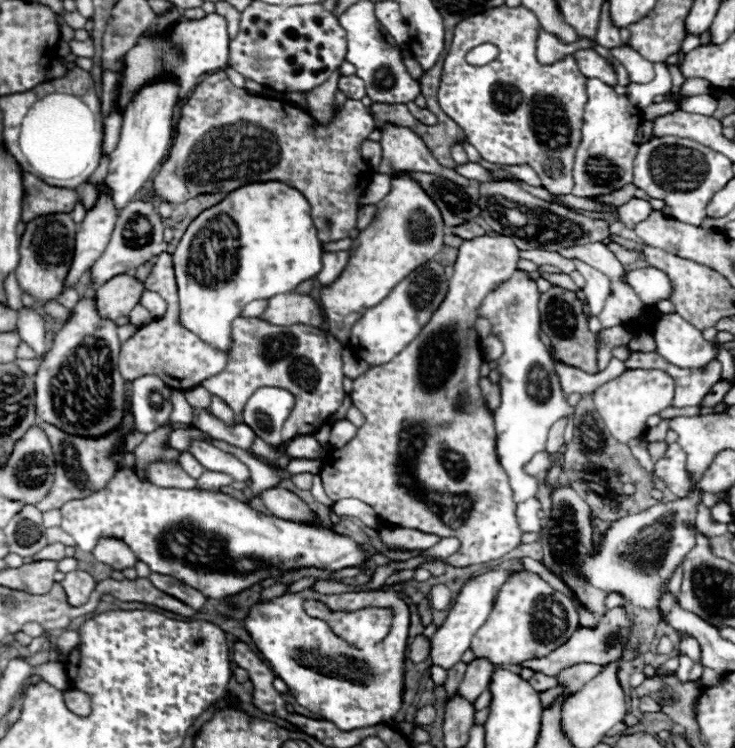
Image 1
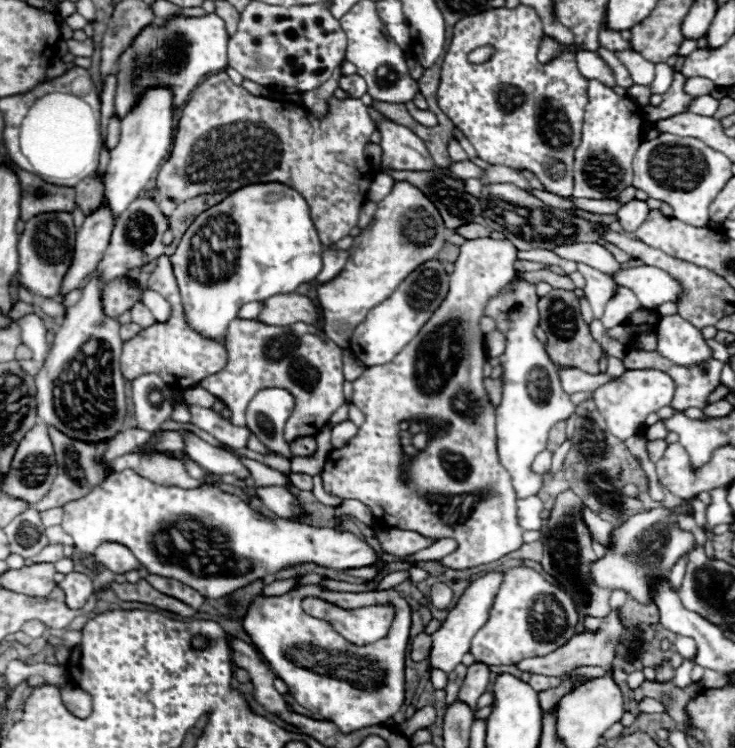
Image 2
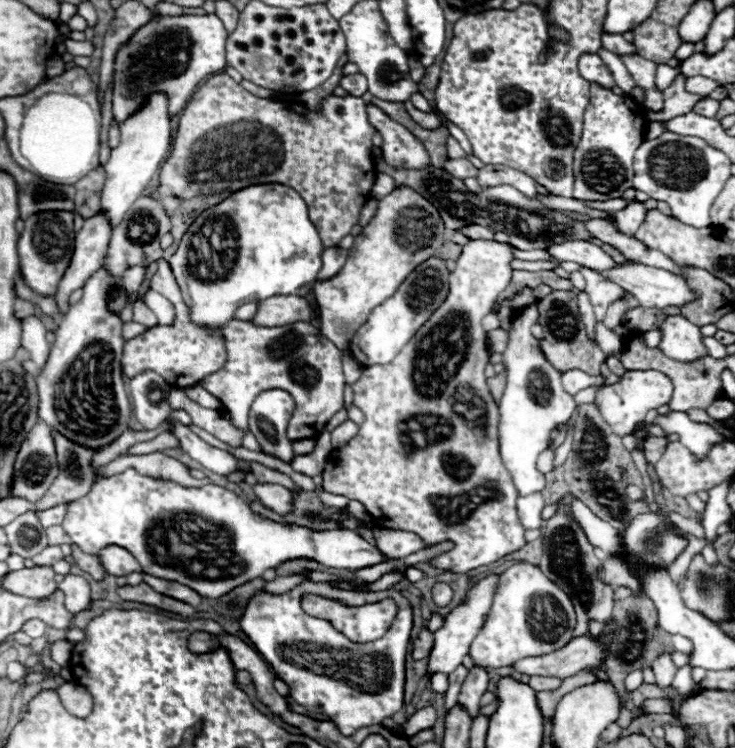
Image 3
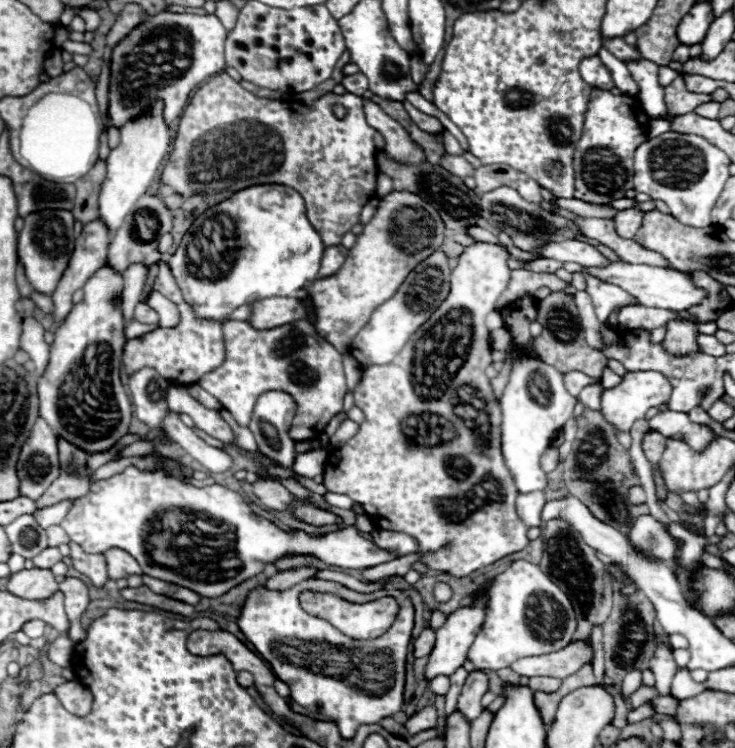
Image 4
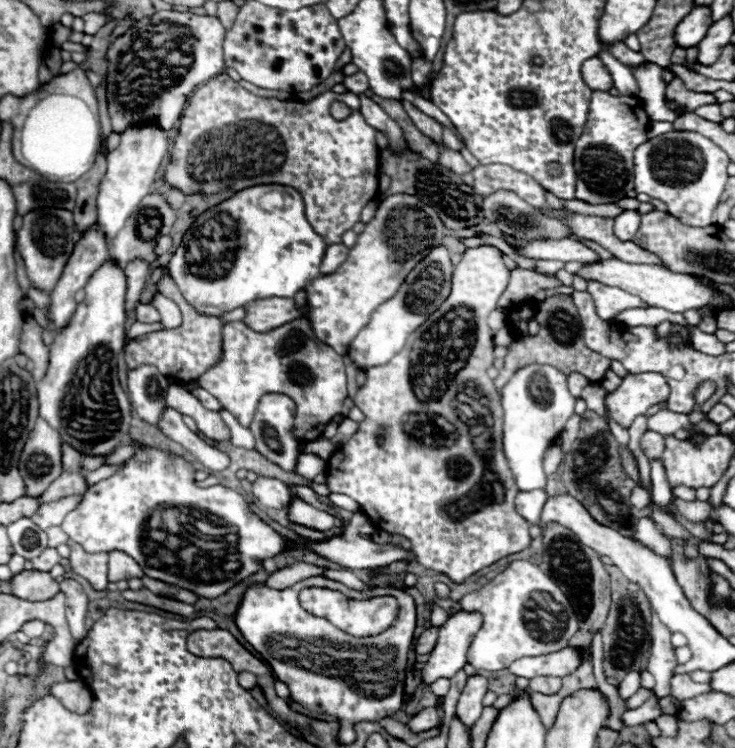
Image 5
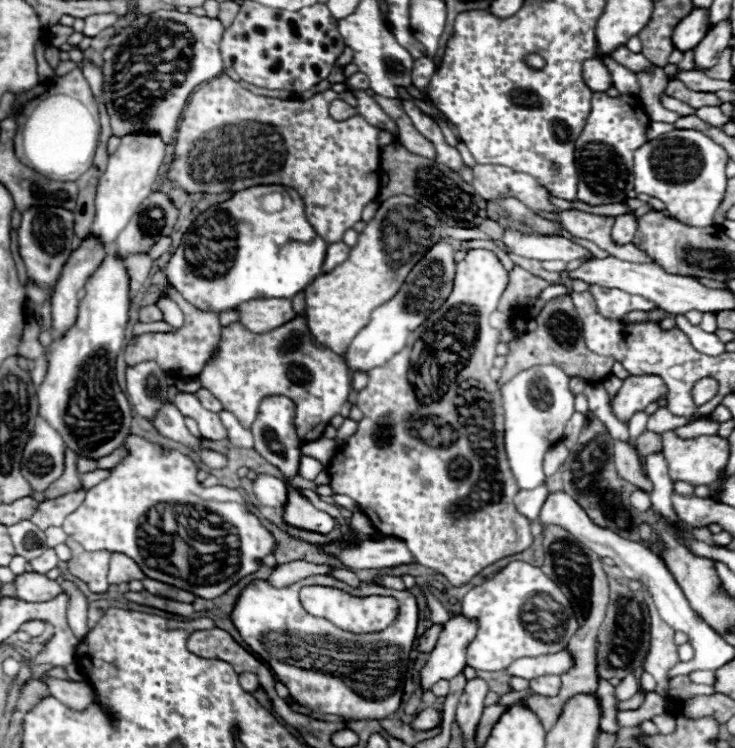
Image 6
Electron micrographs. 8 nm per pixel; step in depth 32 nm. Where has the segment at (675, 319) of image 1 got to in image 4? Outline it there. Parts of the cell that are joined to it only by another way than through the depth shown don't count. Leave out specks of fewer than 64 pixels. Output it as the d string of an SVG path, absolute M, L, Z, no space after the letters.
M668 322L668 332L664 338L664 346L668 352L700 352L696 344L698 326L692 322Z

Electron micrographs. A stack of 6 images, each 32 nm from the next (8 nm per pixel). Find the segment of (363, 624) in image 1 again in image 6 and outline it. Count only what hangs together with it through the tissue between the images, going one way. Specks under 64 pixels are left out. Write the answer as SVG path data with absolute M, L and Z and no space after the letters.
M306 586L300 590L300 602L302 606L320 618L330 620L338 628L350 630L354 634L360 632L378 632L384 630L396 616L396 600L394 598L384 598L384 596L352 596L348 592L342 592L338 588L328 588L328 586Z

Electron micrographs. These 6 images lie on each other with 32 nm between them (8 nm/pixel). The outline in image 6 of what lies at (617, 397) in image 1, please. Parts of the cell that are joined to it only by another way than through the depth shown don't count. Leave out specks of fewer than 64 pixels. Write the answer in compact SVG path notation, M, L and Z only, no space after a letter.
M628 376L612 402L612 412L626 422L636 410L644 410L650 402L666 396L666 386L658 376Z

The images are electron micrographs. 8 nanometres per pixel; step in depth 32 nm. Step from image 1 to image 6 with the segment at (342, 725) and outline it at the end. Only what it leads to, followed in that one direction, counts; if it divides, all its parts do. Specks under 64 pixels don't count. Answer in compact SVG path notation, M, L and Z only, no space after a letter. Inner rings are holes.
M308 576L304 580L298 580L286 588L274 588L268 584L268 580L252 580L238 596L232 612L230 612L230 620L234 624L234 628L238 630L238 634L242 636L242 640L264 660L270 664L274 676L290 690L290 696L310 708L310 710L320 710L324 714L338 714L344 716L348 720L382 720L386 716L390 716L392 712L396 712L400 708L402 702L402 692L404 692L404 676L408 670L408 660L410 660L410 650L414 646L416 640L416 628L418 628L418 604L416 604L416 596L410 594L408 590L388 590L376 584L368 584L368 582L360 582L358 588L352 588L348 584L344 584L338 578L332 576ZM308 584L324 584L324 586L332 586L332 588L340 588L340 590L356 590L358 596L368 596L368 594L380 594L380 596L392 596L398 600L398 616L396 620L392 620L392 624L388 628L384 628L382 632L372 632L372 634L352 634L346 632L338 626L334 626L332 622L324 620L324 618L316 618L312 614L308 614L300 600L298 600L298 592L302 586ZM332 670L352 670L352 690L344 684L342 676L334 674Z

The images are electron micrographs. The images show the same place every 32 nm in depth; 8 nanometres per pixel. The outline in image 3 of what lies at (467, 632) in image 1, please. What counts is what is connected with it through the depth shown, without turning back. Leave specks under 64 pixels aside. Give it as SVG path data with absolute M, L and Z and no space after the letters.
M488 576L484 580L480 580L468 594L466 594L466 602L460 604L458 608L454 608L446 620L444 626L440 630L434 632L434 650L428 656L428 676L434 674L452 674L464 660L464 656L468 654L468 648L474 640L474 636L478 634L478 630L482 628L482 624L486 622L486 612L490 610L492 604L492 596L494 596L494 588L496 588L498 576Z

